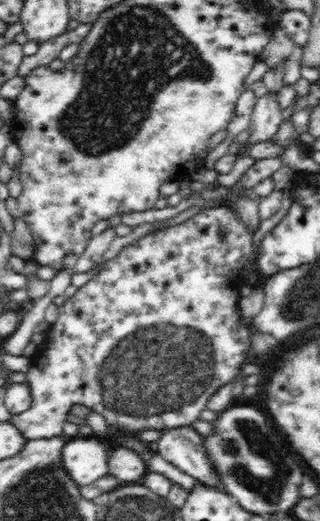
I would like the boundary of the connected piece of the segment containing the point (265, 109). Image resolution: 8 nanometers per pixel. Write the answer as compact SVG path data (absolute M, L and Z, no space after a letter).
M268 92L257 98L250 116L248 144L271 142L283 122L283 114L277 102L277 92Z

